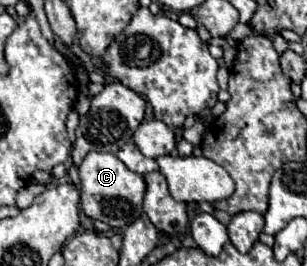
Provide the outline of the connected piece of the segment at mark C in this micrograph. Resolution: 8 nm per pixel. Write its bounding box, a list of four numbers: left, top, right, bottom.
[79,152,145,230]

